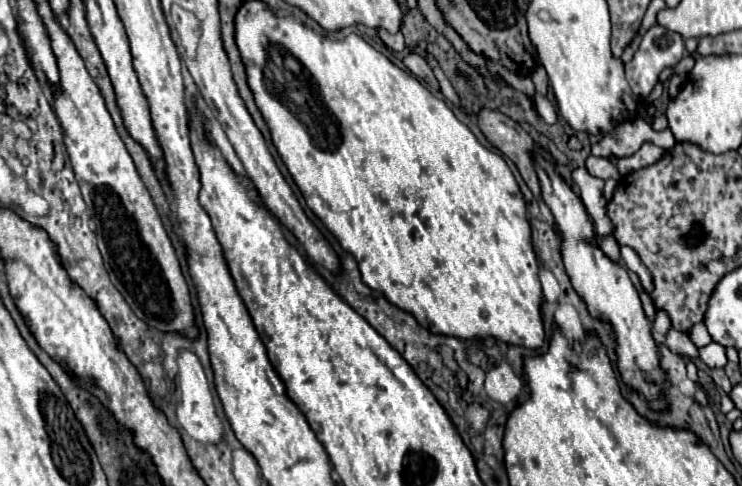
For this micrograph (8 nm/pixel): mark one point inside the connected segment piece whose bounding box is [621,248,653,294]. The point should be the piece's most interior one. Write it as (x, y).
(629, 257)

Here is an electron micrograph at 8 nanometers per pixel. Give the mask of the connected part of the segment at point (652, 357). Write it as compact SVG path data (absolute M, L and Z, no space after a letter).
M535 156L535 170L539 174L543 200L551 208L551 212L557 220L557 230L563 236L561 254L563 254L565 270L573 282L573 288L583 296L583 300L593 316L605 318L613 324L615 334L617 334L617 356L619 356L619 370L621 370L623 380L627 384L639 388L651 400L653 408L657 408L657 410L663 408L663 400L659 396L659 386L663 384L665 376L659 368L659 354L655 348L655 340L651 336L649 320L643 314L641 300L639 300L635 286L631 284L623 266L611 262L601 252L601 248L591 246L589 240L593 236L593 224L589 222L587 210L585 210L581 198L553 170L553 164L549 164L541 156Z

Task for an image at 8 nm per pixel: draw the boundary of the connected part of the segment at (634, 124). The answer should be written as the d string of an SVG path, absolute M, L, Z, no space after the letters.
M642 118L627 120L615 130L605 134L599 142L592 145L591 154L607 158L611 156L631 156L645 142L655 142L661 148L671 148L675 144L673 132L667 128L663 132L654 131Z

